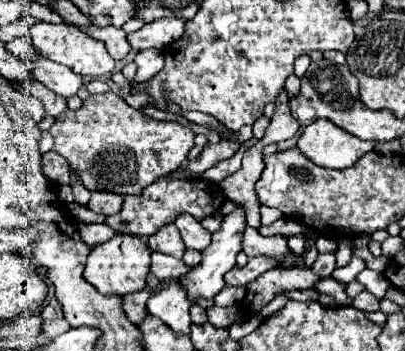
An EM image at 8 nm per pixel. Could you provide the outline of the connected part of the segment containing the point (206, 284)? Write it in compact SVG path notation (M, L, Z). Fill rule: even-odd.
M237 206L231 214L227 214L221 222L221 228L213 234L213 242L211 246L203 252L203 262L195 268L191 268L191 272L187 276L183 276L179 282L183 284L183 288L189 294L189 300L195 302L195 298L215 298L215 294L225 286L223 276L237 264L237 254L241 252L241 242L243 242L243 232L247 228L247 220L245 220L245 210L243 206Z

